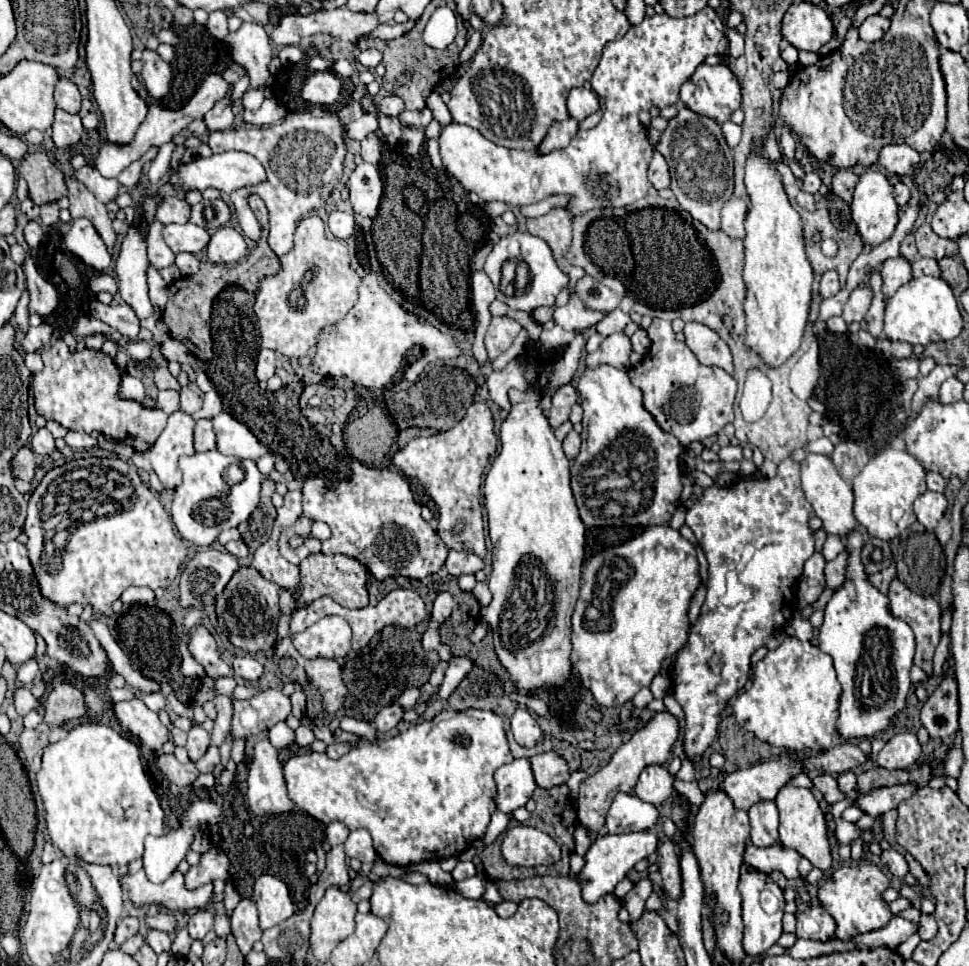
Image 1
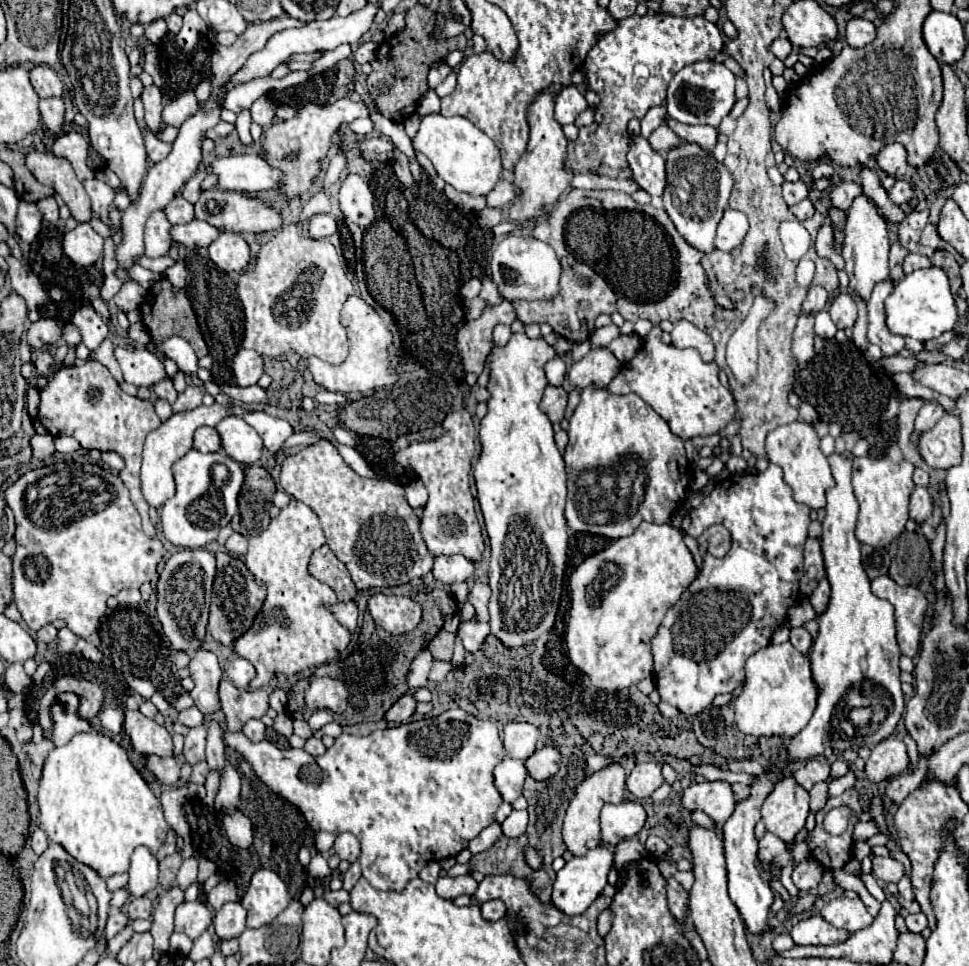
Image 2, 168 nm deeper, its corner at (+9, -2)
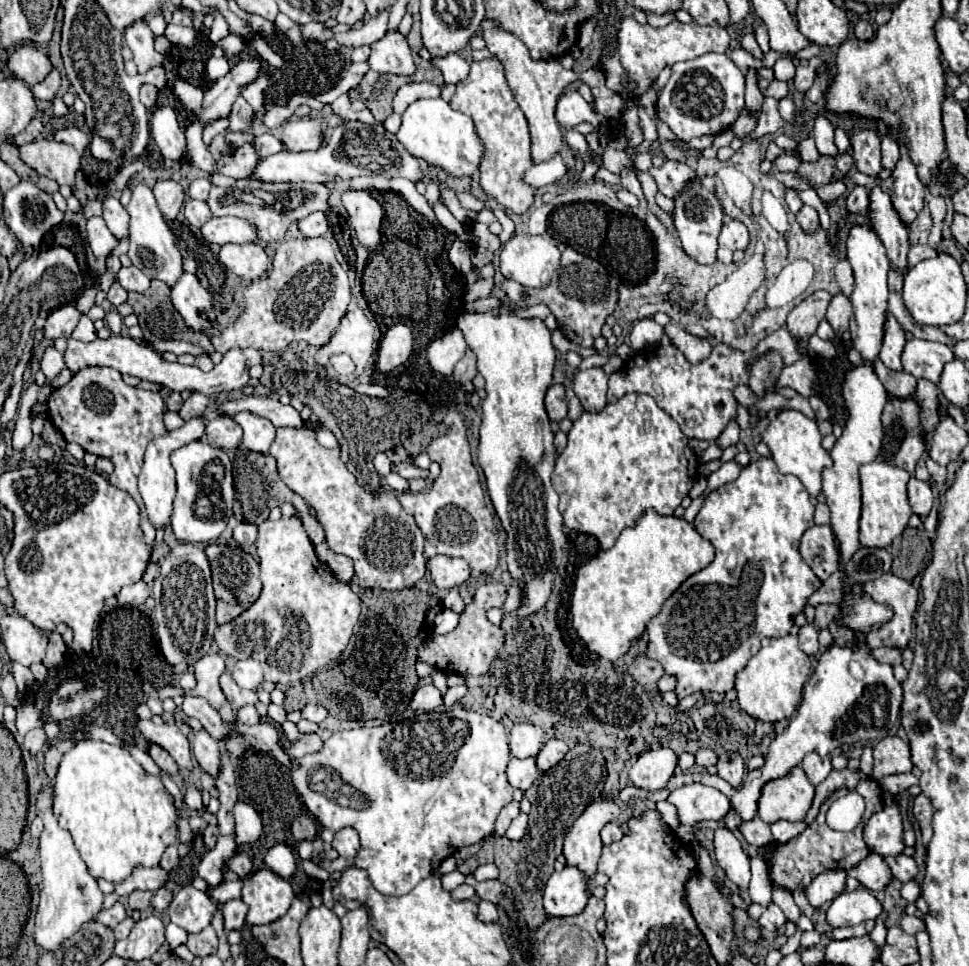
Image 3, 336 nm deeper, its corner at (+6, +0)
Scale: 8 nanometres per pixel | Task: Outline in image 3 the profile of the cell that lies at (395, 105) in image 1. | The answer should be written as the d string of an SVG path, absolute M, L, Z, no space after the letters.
M291 118L285 124L281 140L289 152L317 150L321 146L321 122L319 122L319 118L315 118L315 120Z

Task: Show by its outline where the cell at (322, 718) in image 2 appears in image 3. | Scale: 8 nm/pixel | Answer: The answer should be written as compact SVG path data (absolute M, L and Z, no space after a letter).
M307 704L303 710L301 710L301 716L303 718L309 718L313 722L321 722L327 718L327 710L323 706L317 706L317 704Z

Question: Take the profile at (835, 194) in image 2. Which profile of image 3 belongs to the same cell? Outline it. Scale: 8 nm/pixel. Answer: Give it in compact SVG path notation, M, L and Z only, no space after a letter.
M855 186L855 188L849 192L849 196L847 196L845 202L847 202L847 210L857 214L857 212L867 210L867 206L869 206L869 194L867 194L865 188Z

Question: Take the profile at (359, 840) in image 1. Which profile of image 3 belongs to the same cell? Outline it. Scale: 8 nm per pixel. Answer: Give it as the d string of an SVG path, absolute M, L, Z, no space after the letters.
M341 828L335 832L333 848L339 852L341 858L345 858L349 864L353 864L357 852L359 852L359 834L353 828Z

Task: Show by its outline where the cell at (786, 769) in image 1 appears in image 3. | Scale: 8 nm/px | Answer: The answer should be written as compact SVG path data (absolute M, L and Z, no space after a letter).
M689 784L669 794L667 802L671 802L677 808L679 826L675 834L679 834L680 840L695 847L698 842L693 834L693 826L701 820L721 820L729 810L731 802L725 794L721 794L717 788L705 786L705 784Z

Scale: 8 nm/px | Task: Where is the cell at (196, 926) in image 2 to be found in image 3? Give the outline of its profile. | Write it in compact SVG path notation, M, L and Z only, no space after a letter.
M187 884L173 896L167 914L171 922L185 928L187 932L201 932L205 926L211 924L215 910L217 904L207 892L201 892Z

